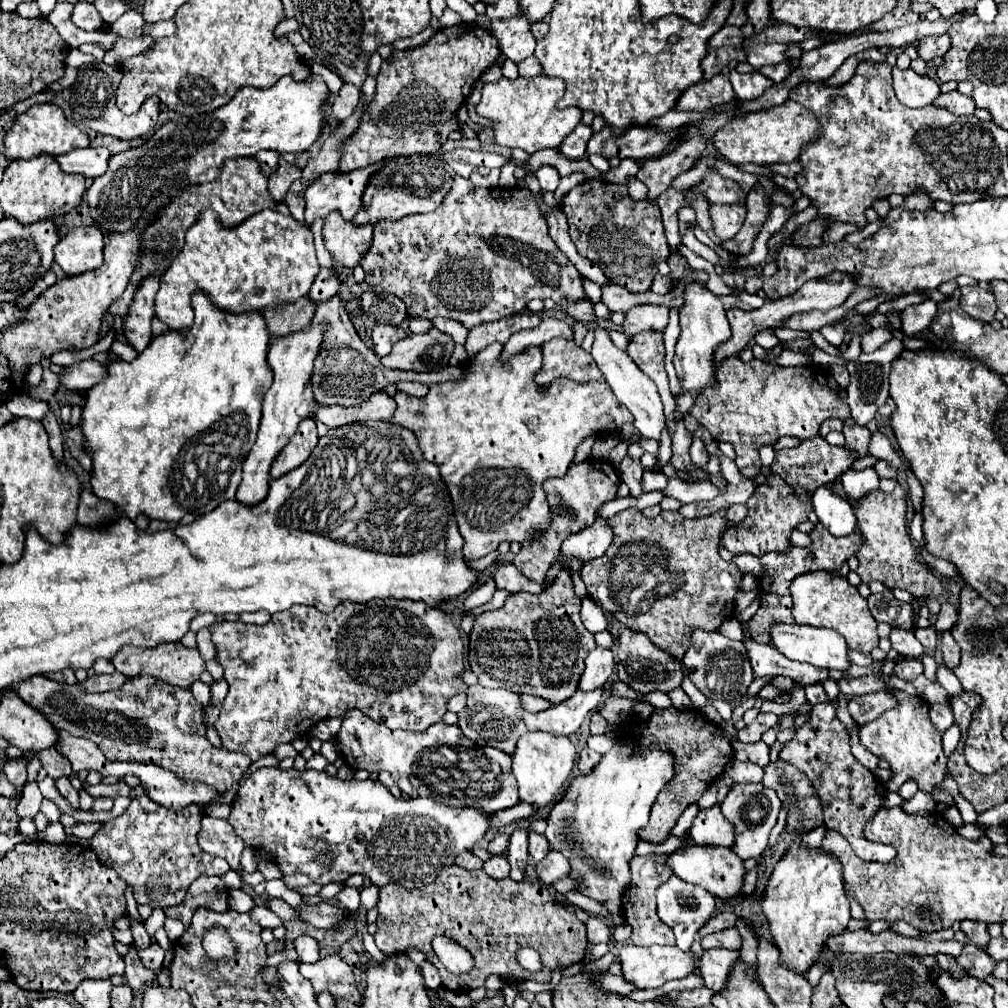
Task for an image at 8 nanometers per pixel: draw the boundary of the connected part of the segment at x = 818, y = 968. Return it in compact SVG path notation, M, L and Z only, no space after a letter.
M817 961L811 969L809 969L809 973L807 973L807 981L815 987L817 983L819 983L819 979L821 979L821 975L825 973L825 967L827 967L827 963L823 963L823 961Z

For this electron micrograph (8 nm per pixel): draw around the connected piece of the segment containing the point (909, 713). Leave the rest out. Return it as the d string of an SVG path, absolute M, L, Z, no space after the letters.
M891 689L891 693L895 695L897 705L891 711L883 711L883 715L879 715L879 719L875 719L859 729L861 745L865 749L869 749L871 753L875 753L879 759L889 761L893 775L887 782L884 782L888 792L899 791L899 787L907 779L913 779L913 781L917 781L919 789L931 793L935 801L953 805L953 799L947 791L941 791L937 795L933 793L933 787L935 785L941 787L943 775L947 773L947 757L941 747L941 735L935 731L935 727L929 721L929 705L917 695L907 695L897 689Z

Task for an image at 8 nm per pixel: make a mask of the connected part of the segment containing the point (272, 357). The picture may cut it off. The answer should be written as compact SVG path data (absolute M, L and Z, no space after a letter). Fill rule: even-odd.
M327 323L317 327L307 327L307 331L295 331L295 335L287 335L287 339L275 339L271 343L267 361L273 369L273 385L269 387L267 395L263 397L263 417L261 427L257 433L257 441L243 461L243 481L237 489L237 501L245 505L255 505L267 497L269 491L269 467L277 453L285 447L285 443L295 435L297 425L301 419L307 419L317 409L313 399L313 361L321 351L323 333L327 331Z

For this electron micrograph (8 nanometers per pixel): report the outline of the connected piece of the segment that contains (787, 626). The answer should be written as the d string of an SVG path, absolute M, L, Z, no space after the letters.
M773 623L771 641L785 657L793 661L809 663L823 669L839 669L839 671L845 671L849 667L847 643L835 629L817 629L817 627L799 625L799 623Z

